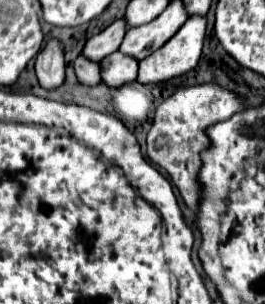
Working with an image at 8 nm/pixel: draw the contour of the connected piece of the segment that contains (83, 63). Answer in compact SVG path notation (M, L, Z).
M80 55L76 61L74 61L74 69L76 69L76 77L80 83L86 83L86 85L94 85L94 83L100 83L100 63L96 61L90 61L88 57Z

